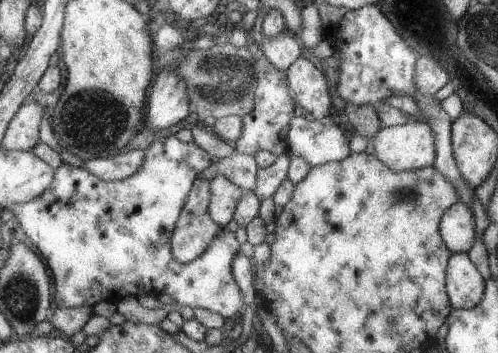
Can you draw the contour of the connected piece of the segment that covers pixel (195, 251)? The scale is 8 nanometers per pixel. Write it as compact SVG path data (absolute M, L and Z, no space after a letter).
M198 177L184 200L171 236L173 257L182 264L198 258L223 229L209 213L211 182Z

